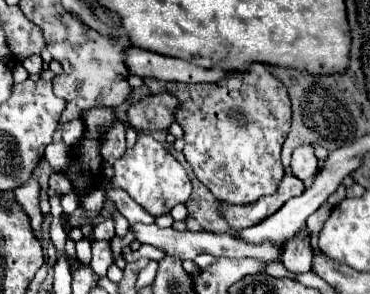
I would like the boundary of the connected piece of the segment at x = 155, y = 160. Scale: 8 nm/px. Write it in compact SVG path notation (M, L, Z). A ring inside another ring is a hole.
M139 133L135 145L127 147L123 157L119 157L113 163L111 185L127 191L133 197L133 201L137 201L155 217L161 213L169 213L177 203L187 203L193 191L183 165L163 147L161 141L153 139L151 133Z

